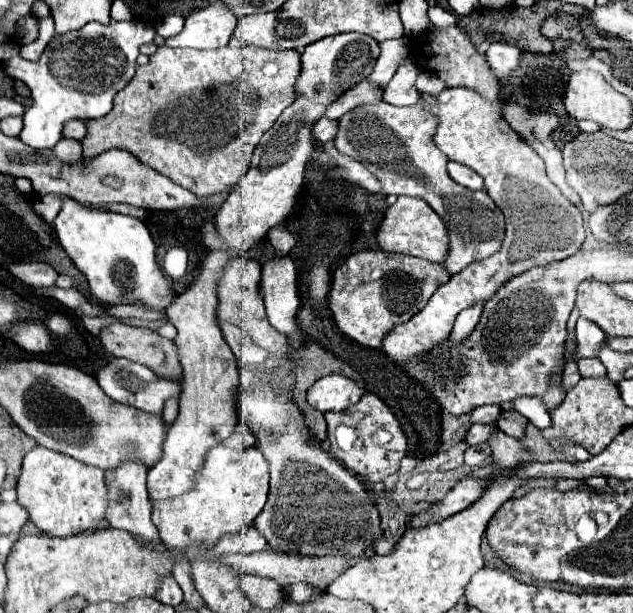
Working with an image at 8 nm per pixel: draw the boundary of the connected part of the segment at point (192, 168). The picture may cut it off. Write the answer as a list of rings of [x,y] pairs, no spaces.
[[[159,46],[157,52],[149,58],[149,64],[139,66],[133,82],[115,96],[113,110],[105,118],[85,122],[87,136],[81,142],[83,160],[95,158],[111,148],[121,148],[197,196],[225,192],[227,188],[233,188],[241,182],[243,174],[249,170],[251,154],[261,136],[293,102],[293,84],[299,76],[299,66],[301,62],[295,50],[275,52],[257,46],[195,50]]]

